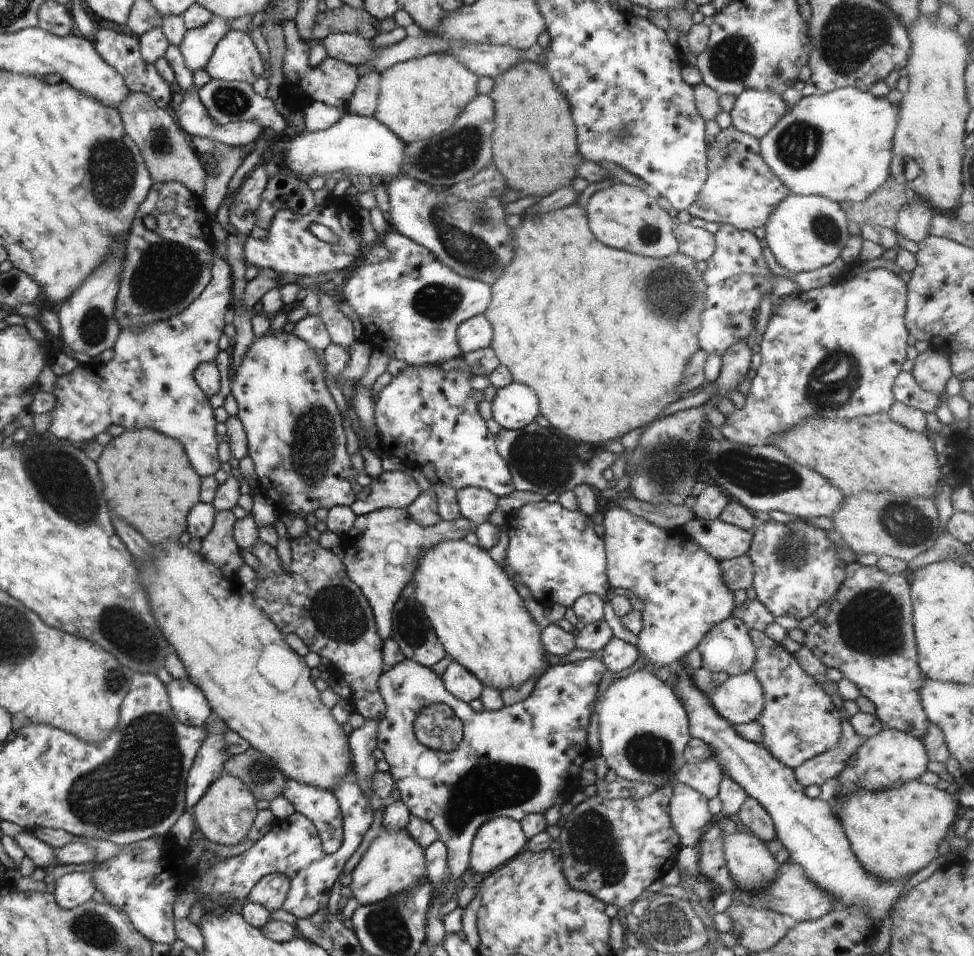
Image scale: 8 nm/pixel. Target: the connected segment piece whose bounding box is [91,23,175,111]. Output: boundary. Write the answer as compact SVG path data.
M94 23L94 38L91 40L95 45L96 52L122 76L128 90L131 93L147 94L160 108L171 111L172 94L175 87L168 83L152 63L143 61L139 40L122 32L114 31L106 26Z

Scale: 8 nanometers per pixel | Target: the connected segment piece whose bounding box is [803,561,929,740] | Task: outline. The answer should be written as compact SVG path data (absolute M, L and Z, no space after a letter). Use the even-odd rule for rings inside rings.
M853 561L834 599L828 602L830 613L806 633L803 643L826 667L840 670L856 684L876 708L875 716L886 728L907 732L920 740L929 720L921 703L920 689L926 678L918 662L913 629L910 585L902 573L894 575Z

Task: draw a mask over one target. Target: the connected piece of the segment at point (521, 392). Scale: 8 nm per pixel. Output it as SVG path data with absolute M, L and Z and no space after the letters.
M514 381L497 390L491 404L493 418L502 429L521 429L534 423L540 413L539 400L532 388Z

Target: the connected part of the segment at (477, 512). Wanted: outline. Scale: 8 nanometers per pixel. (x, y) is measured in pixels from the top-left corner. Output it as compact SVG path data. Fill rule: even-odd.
M466 487L457 490L457 501L462 517L477 525L488 519L498 507L498 497L486 489Z

